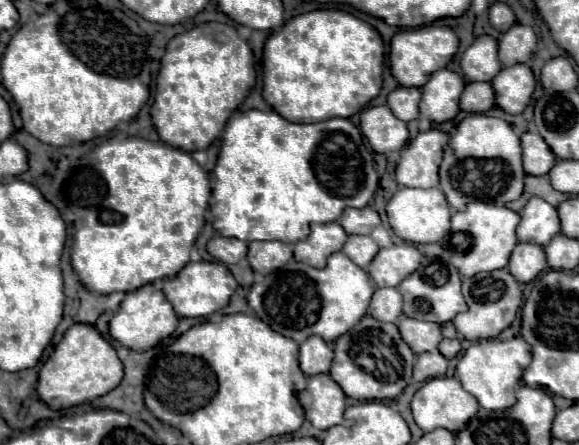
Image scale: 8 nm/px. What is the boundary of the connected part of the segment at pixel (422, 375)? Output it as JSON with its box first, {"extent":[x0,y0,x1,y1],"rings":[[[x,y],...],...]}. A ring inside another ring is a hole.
{"extent":[413,350,447,382],"rings":[[[439,350],[435,352],[425,352],[417,356],[417,364],[413,368],[413,380],[423,382],[429,378],[437,378],[437,376],[445,376],[447,370],[447,358],[441,356]]]}

